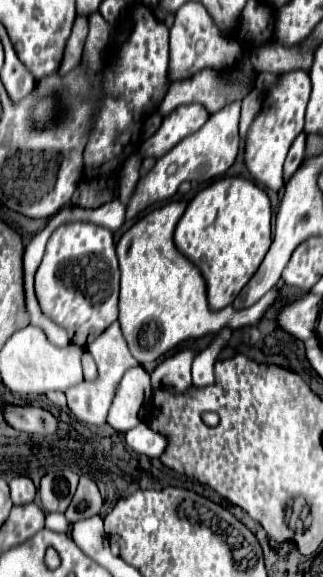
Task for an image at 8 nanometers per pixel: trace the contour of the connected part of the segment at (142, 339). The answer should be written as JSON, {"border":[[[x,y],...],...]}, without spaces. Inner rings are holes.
{"border":[[[175,200],[169,202],[149,214],[145,214],[139,222],[135,222],[117,242],[117,258],[119,258],[119,268],[121,268],[121,294],[119,294],[119,324],[121,324],[121,332],[129,344],[129,350],[133,354],[133,358],[139,364],[145,362],[155,362],[159,356],[163,356],[165,352],[169,352],[171,348],[175,348],[177,344],[189,340],[189,338],[201,338],[205,334],[217,334],[223,328],[231,328],[237,330],[244,326],[251,326],[255,322],[261,320],[263,312],[273,304],[273,300],[279,296],[277,290],[267,292],[257,304],[253,304],[251,308],[245,310],[233,310],[231,306],[219,312],[213,312],[207,304],[207,296],[205,296],[205,280],[199,274],[199,268],[189,262],[173,244],[173,230],[175,224],[179,222],[179,218],[185,212],[185,202],[183,200]]]}

